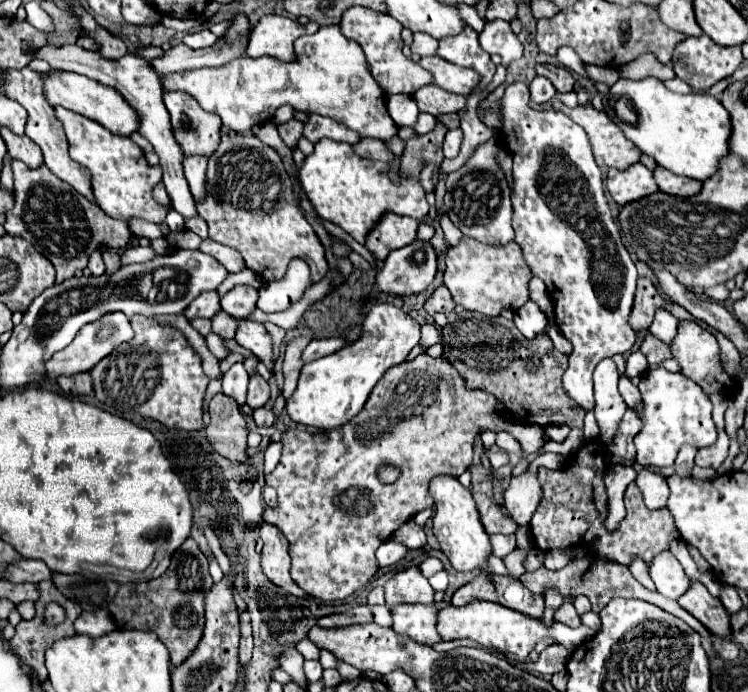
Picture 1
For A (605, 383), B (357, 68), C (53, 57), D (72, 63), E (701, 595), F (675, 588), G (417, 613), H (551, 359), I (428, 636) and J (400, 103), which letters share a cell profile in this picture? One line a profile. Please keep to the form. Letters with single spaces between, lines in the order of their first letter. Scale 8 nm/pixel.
A
B
C D
E
F
G I
H
J

